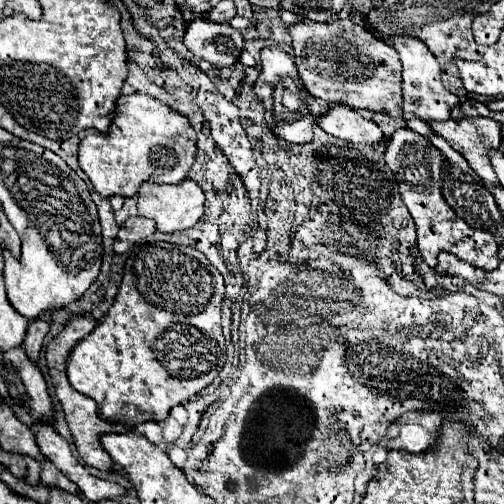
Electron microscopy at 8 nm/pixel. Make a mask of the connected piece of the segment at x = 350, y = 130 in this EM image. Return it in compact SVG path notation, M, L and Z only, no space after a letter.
M344 102L328 108L324 114L316 118L316 122L324 132L354 144L372 146L384 140L384 134L374 120L366 120L362 114L358 114Z

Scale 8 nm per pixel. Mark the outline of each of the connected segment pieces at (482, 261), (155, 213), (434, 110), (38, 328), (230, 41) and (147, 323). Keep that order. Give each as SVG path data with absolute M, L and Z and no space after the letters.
M400 128L392 134L384 156L386 156L386 164L390 166L390 170L394 172L396 180L398 180L402 200L416 222L420 256L430 268L438 266L440 252L450 252L458 260L464 260L464 262L474 264L484 270L498 268L496 238L490 232L468 226L460 216L456 216L456 212L452 212L452 208L442 198L440 168L448 166L448 160L440 150L436 150L424 136L408 130L408 128Z
M190 178L172 186L144 182L140 192L136 194L136 200L138 200L138 214L144 218L156 220L156 228L160 232L176 232L176 230L192 228L204 214L204 192Z
M390 36L388 42L398 50L402 62L402 92L404 92L404 120L448 120L450 110L460 102L448 92L440 80L440 64L428 46L416 36Z
M32 320L30 326L28 326L28 334L26 334L26 340L24 340L24 350L26 350L26 356L32 362L38 362L40 348L42 348L44 336L48 334L48 328L50 326L48 326L46 320Z
M196 18L188 24L184 44L196 58L222 68L238 62L244 50L244 38L238 30L206 18Z
M170 242L136 246L124 264L124 278L112 308L68 356L66 366L72 388L92 398L104 420L128 426L164 420L170 408L186 403L192 394L208 386L224 368L226 358L234 356L230 324L220 324L220 300L224 300L224 282L210 282L210 262L196 248Z

